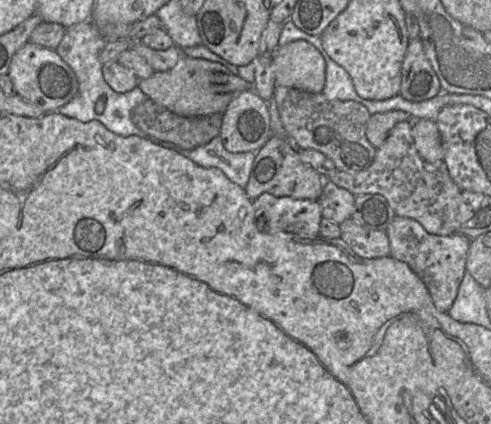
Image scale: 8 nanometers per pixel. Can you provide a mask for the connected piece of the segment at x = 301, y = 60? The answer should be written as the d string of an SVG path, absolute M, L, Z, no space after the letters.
M305 40L278 47L272 55L276 86L309 93L321 93L325 85L326 63L321 53Z

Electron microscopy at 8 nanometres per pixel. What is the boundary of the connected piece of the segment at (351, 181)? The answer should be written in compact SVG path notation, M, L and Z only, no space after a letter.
M403 121L391 130L385 142L376 149L372 164L360 172L337 170L325 181L330 181L352 195L382 195L396 215L411 218L435 235L456 234L456 216L460 203L460 188L451 179L443 160L429 163L419 155L412 136L413 125Z

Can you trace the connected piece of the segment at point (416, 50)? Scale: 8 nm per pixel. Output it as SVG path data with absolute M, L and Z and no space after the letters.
M420 38L409 41L402 63L400 95L411 102L422 102L442 93L439 78L424 52Z

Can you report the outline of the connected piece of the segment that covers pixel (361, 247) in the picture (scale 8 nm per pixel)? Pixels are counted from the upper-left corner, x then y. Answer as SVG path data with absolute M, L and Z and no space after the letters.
M351 218L341 224L340 238L359 257L375 259L390 256L390 243L385 230L369 230Z

